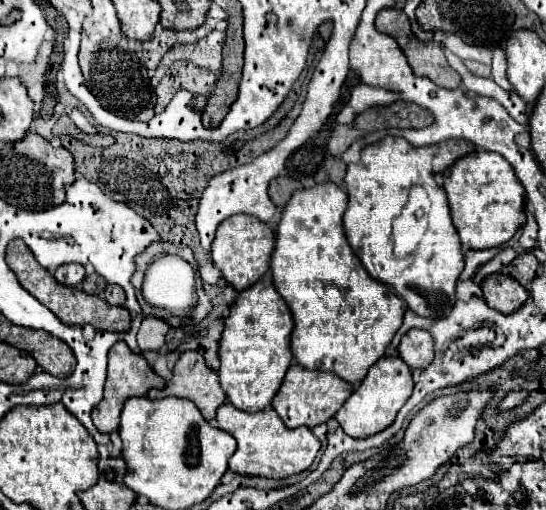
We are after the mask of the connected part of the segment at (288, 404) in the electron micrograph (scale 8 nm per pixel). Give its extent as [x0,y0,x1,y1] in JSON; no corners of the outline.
[271,364,353,428]

